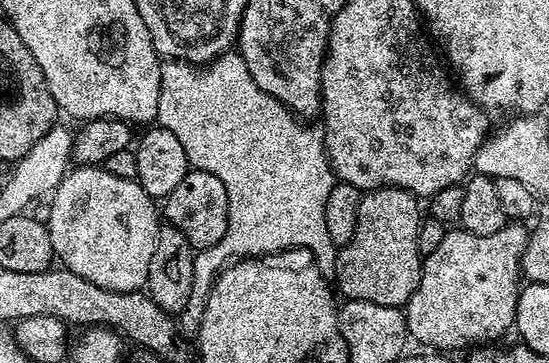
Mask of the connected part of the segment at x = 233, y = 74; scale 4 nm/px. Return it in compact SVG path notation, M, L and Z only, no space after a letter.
M230 49L224 55L218 55L212 63L208 65L194 65L180 61L165 61L161 64L161 88L159 89L159 105L157 106L156 126L167 129L167 133L175 133L179 145L183 145L183 153L187 153L187 161L194 171L206 171L213 176L219 177L223 181L223 189L227 189L227 213L229 214L229 224L227 233L223 241L219 241L214 247L206 247L198 250L193 257L193 276L191 277L191 297L187 297L187 305L176 316L177 329L182 339L186 341L196 340L199 329L203 325L203 309L207 305L209 291L213 288L213 283L218 275L234 261L251 259L254 257L273 257L276 251L289 251L292 247L306 247L315 260L317 268L327 277L333 275L333 270L337 264L337 253L339 248L333 244L330 235L327 233L327 220L323 218L323 209L327 209L327 196L331 194L335 182L333 168L329 166L329 152L325 150L325 133L320 126L309 127L308 122L302 121L292 111L288 111L282 103L275 101L259 85L255 85L255 77L247 70L247 61L243 61L240 51Z

